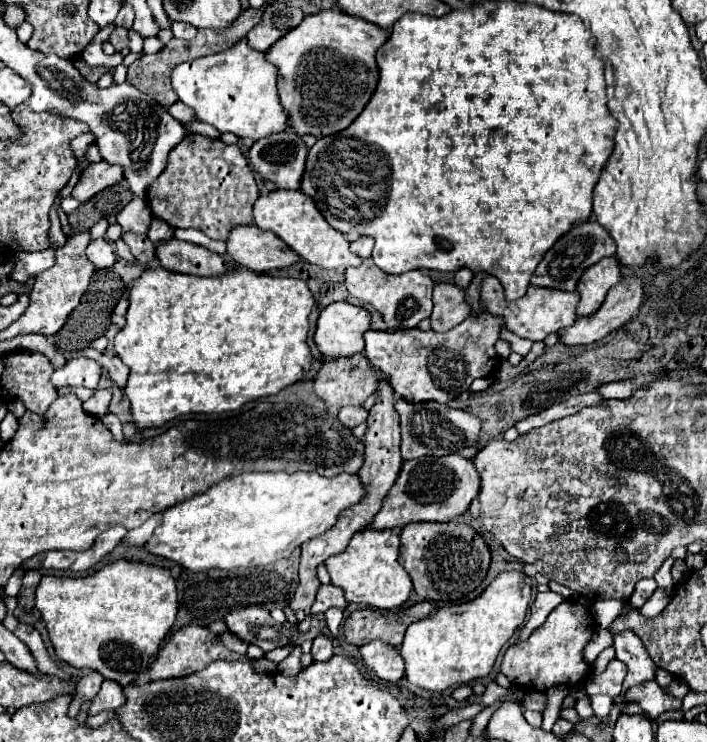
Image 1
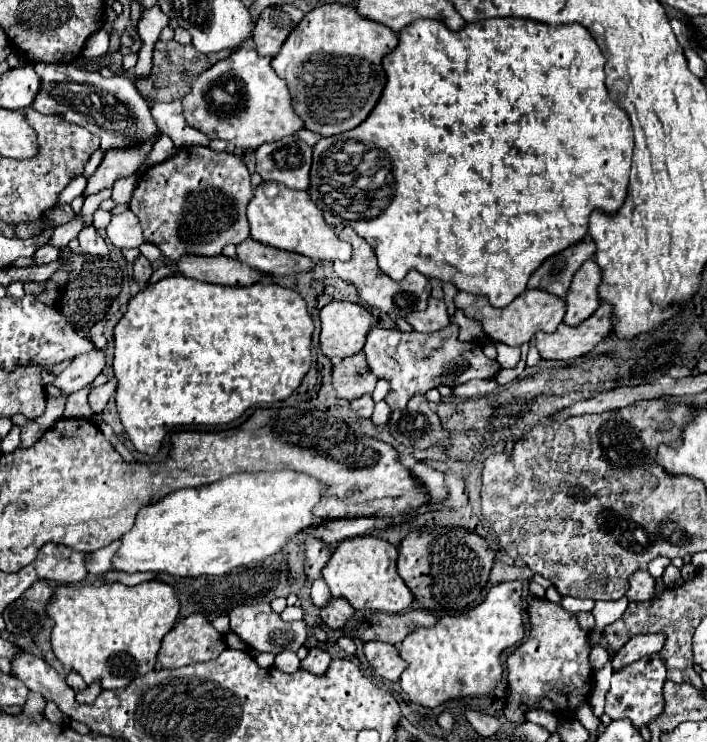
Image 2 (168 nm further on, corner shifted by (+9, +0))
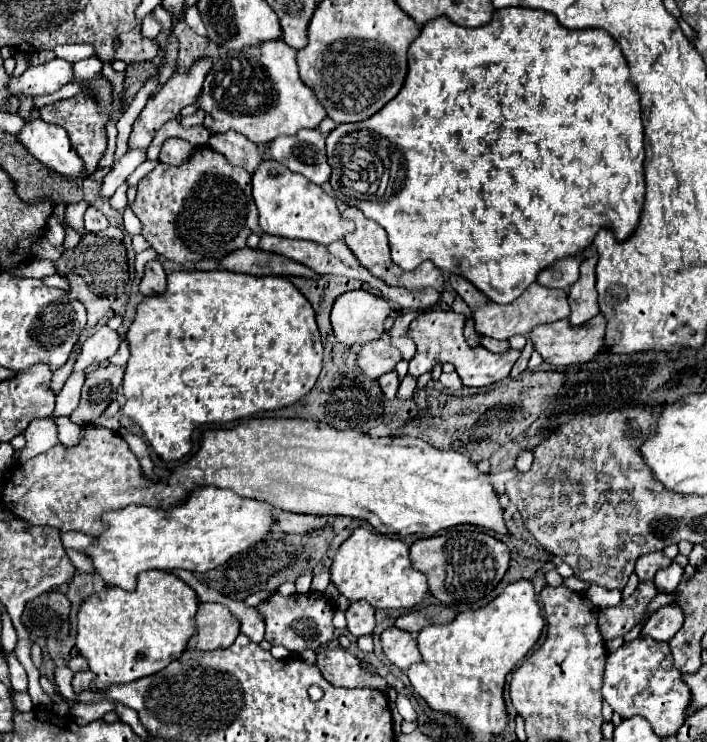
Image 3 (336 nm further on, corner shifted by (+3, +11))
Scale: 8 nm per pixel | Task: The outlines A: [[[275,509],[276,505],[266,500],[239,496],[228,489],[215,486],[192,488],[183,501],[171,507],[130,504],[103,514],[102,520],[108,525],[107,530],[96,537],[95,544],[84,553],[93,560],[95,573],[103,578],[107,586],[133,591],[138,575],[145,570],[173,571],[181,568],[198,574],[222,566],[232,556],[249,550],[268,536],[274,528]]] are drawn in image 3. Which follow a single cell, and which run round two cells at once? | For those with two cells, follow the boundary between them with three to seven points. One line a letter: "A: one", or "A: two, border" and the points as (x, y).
A: one

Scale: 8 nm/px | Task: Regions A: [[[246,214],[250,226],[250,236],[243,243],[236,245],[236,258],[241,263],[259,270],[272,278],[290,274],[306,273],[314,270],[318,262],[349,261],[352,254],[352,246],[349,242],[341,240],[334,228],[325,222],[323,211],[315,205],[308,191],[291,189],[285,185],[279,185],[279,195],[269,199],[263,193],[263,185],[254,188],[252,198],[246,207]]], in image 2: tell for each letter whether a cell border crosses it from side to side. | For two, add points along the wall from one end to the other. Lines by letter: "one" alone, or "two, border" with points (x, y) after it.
A: two, border (249, 236), (268, 246), (275, 246), (283, 250), (309, 256), (317, 262)

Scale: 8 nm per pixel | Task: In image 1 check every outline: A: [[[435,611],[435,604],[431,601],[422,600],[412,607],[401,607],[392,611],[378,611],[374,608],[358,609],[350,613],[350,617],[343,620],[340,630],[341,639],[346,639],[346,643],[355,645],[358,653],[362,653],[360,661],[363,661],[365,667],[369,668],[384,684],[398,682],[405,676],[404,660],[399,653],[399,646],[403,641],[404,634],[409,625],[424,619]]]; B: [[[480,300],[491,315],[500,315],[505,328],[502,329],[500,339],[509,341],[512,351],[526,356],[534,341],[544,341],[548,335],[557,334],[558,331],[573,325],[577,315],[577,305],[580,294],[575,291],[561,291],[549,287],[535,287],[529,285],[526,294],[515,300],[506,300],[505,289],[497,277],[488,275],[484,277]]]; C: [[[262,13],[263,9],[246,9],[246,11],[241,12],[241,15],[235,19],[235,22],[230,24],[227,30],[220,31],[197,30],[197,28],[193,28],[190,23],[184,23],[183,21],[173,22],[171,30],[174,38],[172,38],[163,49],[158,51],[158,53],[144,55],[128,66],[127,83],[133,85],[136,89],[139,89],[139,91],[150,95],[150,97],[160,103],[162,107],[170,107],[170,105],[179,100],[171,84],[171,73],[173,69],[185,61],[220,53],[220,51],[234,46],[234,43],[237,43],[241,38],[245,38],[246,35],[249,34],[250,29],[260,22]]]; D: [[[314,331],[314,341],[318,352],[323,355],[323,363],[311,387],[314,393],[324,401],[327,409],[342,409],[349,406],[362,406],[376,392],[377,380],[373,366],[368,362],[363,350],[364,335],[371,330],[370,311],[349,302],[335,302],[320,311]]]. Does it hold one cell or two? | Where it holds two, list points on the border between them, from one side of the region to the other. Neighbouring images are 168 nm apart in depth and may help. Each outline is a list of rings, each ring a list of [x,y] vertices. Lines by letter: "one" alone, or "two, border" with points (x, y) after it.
A: two, border (357, 649), (362, 644), (375, 639), (392, 644), (397, 649)
B: two, border (504, 328), (519, 336), (533, 341)
C: two, border (197, 30), (191, 38), (174, 38)
D: two, border (362, 352), (342, 356), (323, 360)

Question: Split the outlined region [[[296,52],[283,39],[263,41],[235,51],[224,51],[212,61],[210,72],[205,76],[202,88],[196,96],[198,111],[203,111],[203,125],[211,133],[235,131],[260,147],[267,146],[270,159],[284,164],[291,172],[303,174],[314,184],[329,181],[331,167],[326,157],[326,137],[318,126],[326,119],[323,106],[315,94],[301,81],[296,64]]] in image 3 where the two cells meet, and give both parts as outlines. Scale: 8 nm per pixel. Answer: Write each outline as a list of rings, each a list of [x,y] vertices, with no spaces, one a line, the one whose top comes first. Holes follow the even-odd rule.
[[[283,39],[263,41],[235,51],[224,51],[212,61],[210,72],[205,76],[202,88],[196,96],[198,111],[203,111],[203,125],[211,133],[235,131],[260,147],[267,146],[278,136],[294,136],[298,130],[318,128],[326,119],[323,106],[315,94],[301,81],[296,64],[296,52]]]
[[[318,128],[298,130],[294,136],[278,136],[267,145],[270,159],[284,164],[291,172],[303,174],[314,184],[324,184],[329,181],[331,167],[326,157],[326,137]]]

